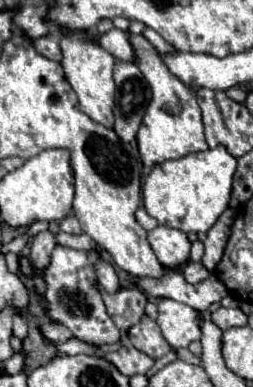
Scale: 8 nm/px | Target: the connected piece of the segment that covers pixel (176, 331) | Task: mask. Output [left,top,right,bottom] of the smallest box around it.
[156,299,200,349]

